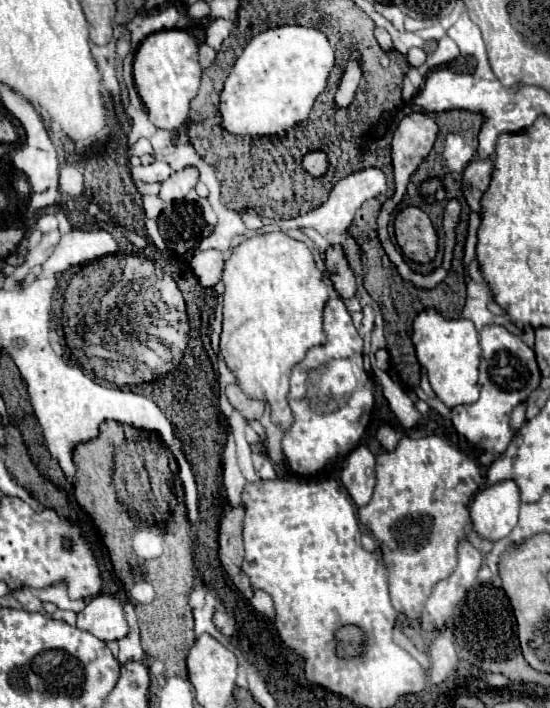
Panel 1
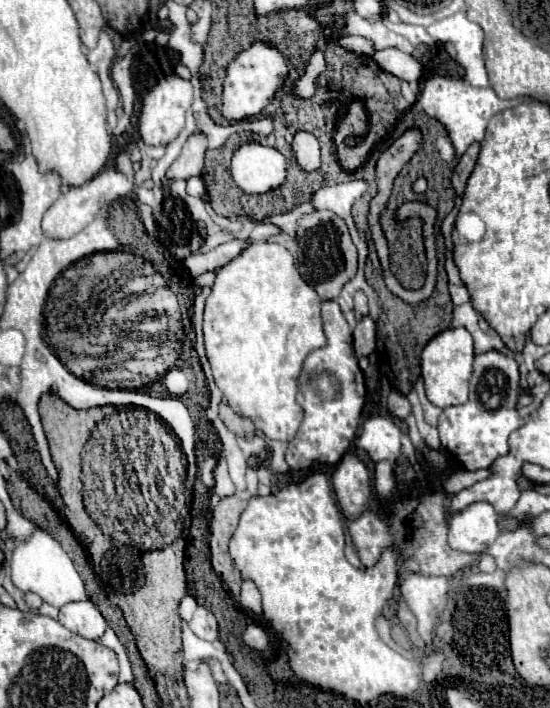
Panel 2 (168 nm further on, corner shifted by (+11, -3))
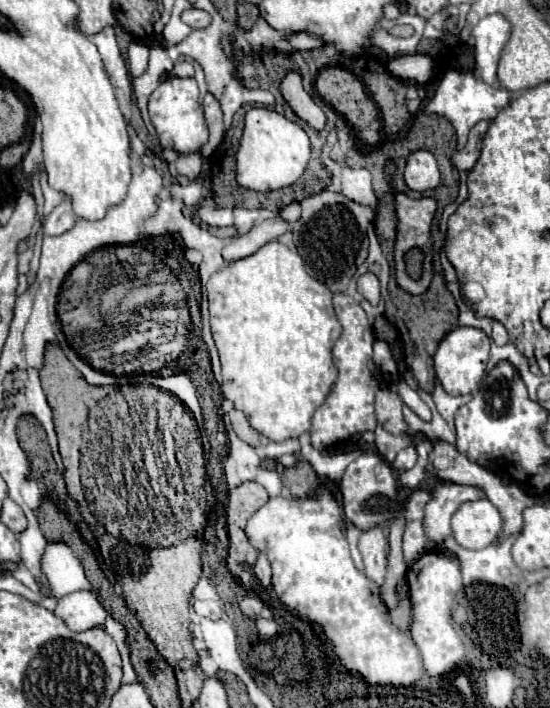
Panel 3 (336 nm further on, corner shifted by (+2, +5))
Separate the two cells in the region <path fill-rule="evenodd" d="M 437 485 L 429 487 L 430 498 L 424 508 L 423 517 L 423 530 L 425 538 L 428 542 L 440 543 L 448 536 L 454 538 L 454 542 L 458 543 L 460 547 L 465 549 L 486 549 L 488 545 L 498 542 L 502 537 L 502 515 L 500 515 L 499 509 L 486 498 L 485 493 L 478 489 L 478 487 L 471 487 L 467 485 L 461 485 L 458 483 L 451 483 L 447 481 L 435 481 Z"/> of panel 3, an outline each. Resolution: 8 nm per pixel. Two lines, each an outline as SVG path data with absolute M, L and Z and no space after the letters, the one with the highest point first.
M435 481L437 485L429 487L430 498L424 508L423 517L423 530L425 538L428 542L440 543L448 536L452 536L451 529L451 517L453 512L455 512L461 504L466 503L466 501L474 501L486 497L485 493L478 489L478 487L471 487L467 485L461 485L458 483L451 483L447 481Z
M486 497L466 501L453 512L451 529L454 542L465 549L486 549L502 537L502 515Z

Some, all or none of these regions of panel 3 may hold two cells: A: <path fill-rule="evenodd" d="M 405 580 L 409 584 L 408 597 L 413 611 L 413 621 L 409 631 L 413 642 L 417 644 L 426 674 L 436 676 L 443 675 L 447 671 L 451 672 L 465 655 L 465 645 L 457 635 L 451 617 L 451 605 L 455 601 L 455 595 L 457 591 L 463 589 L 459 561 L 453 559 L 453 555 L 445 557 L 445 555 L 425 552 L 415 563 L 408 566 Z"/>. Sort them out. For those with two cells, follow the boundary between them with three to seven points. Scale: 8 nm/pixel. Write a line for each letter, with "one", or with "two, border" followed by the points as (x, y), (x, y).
A: one

